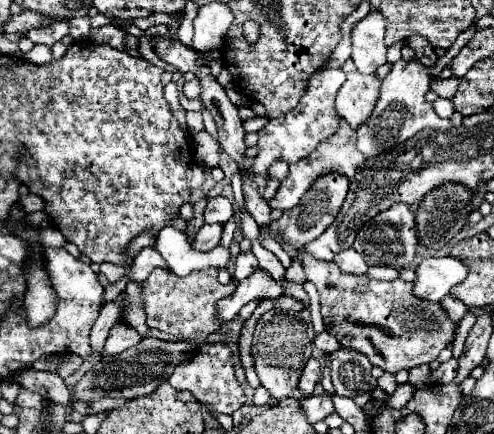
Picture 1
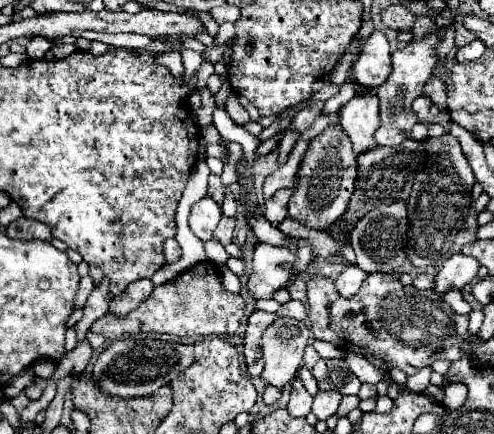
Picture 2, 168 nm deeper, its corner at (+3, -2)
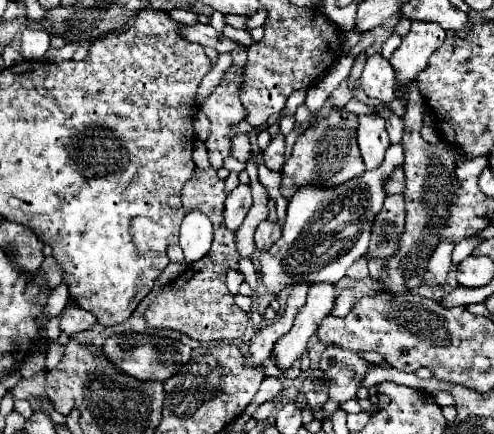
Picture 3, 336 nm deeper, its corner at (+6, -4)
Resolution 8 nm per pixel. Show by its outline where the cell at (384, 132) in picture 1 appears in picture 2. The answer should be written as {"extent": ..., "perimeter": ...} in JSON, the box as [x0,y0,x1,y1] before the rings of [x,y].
{"extent":[376,34,442,146],"perimeter":[[[426,34],[420,40],[408,42],[406,48],[392,52],[392,74],[390,78],[376,88],[376,94],[380,98],[380,130],[376,132],[378,146],[398,146],[404,142],[410,134],[410,128],[416,124],[416,114],[410,112],[410,104],[414,98],[420,96],[426,80],[432,76],[432,70],[438,60],[438,44],[442,42],[440,34]]]}

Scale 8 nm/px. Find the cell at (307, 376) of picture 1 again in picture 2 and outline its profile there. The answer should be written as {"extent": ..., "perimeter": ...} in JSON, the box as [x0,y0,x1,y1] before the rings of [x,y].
{"extent":[286,378,312,418],"perimeter":[[[294,378],[292,392],[290,392],[290,402],[288,402],[286,410],[292,418],[306,418],[308,412],[312,410],[312,396],[306,392],[300,378]]]}

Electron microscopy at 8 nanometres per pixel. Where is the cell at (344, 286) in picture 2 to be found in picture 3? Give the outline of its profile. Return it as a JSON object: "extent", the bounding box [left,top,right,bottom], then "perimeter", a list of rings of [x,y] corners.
{"extent":[331,288,355,316],"perimeter":[[[345,288],[345,290],[337,296],[331,314],[333,314],[333,316],[347,316],[347,314],[351,312],[353,304],[355,304],[355,292],[353,292],[351,288]]]}

